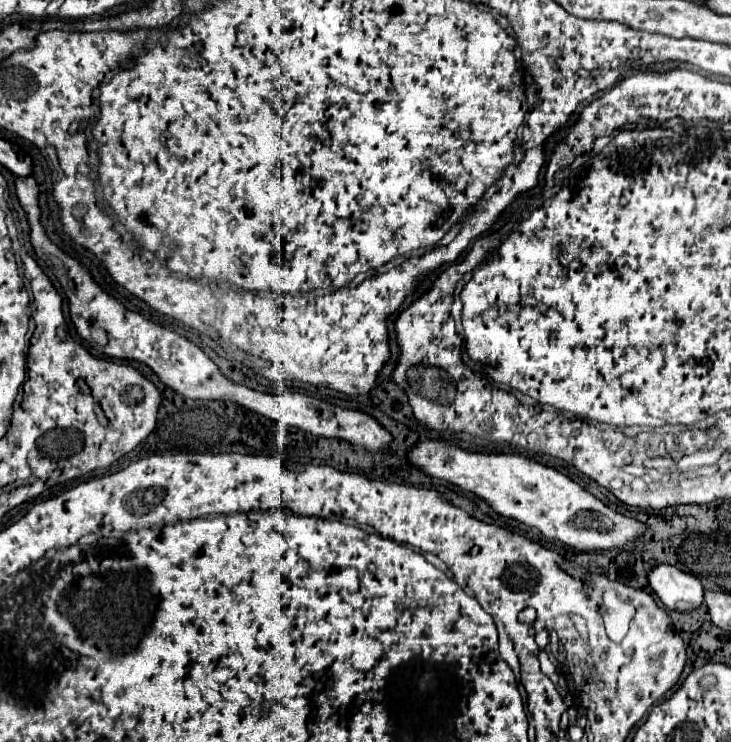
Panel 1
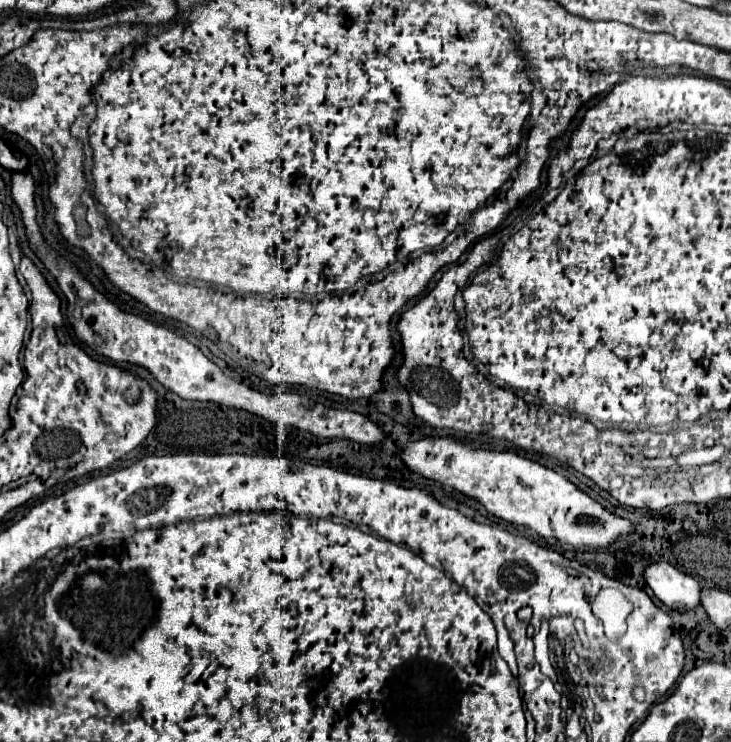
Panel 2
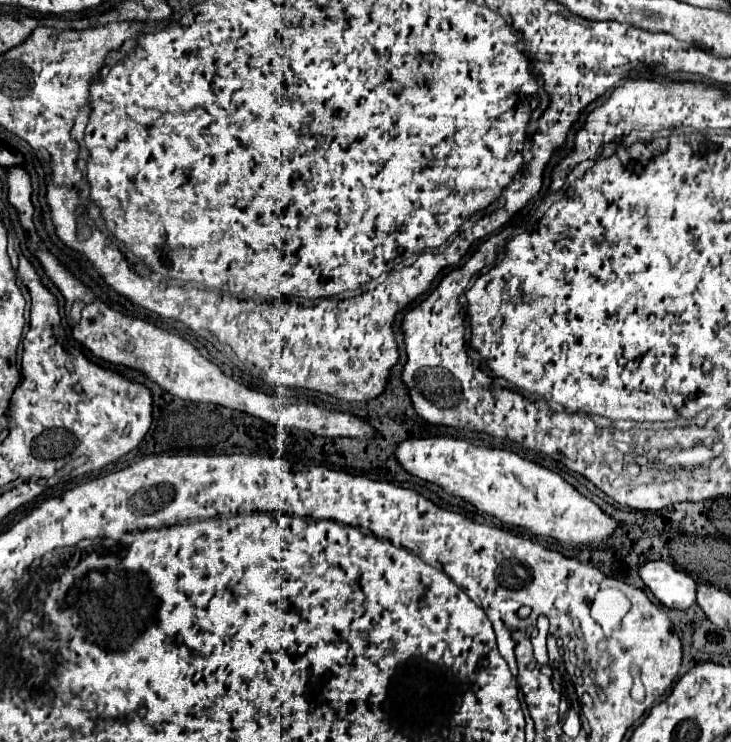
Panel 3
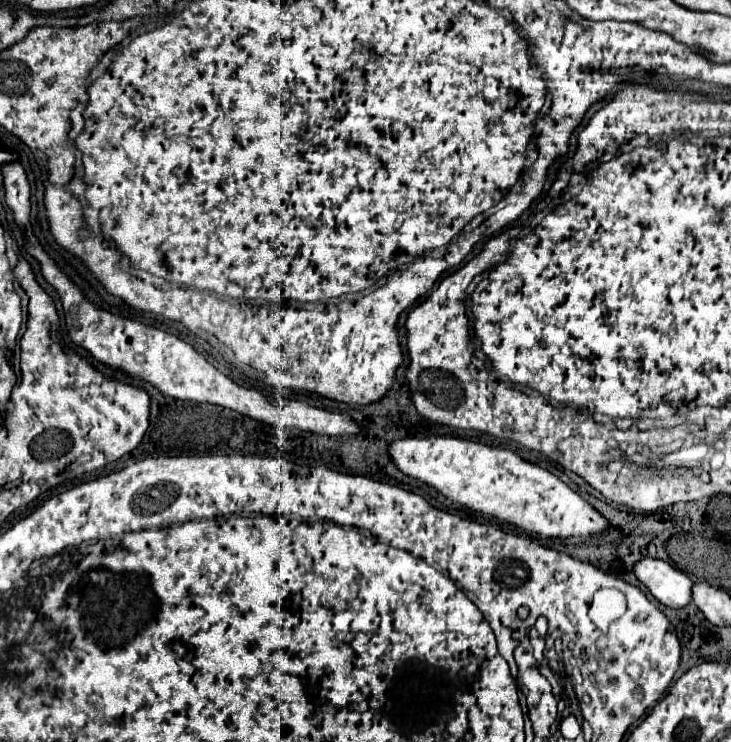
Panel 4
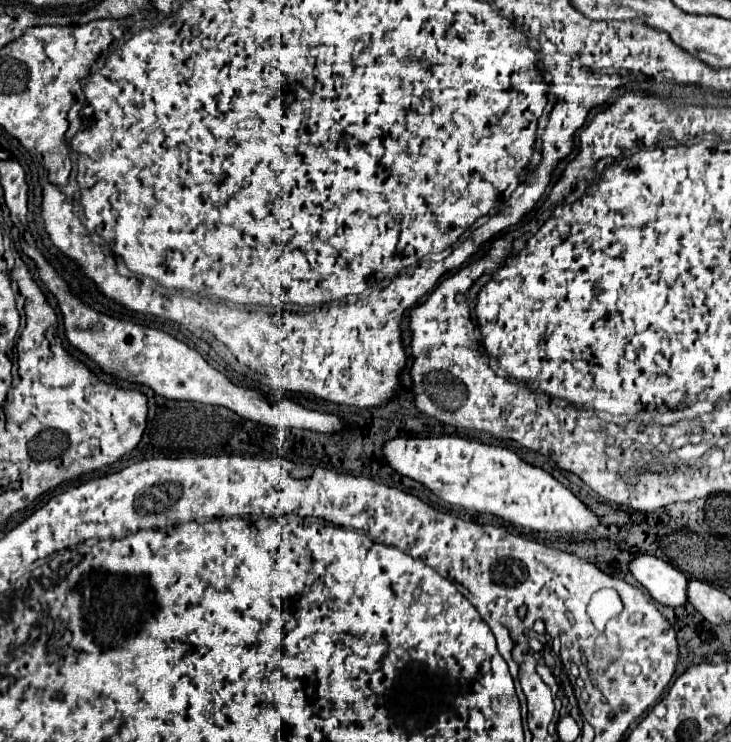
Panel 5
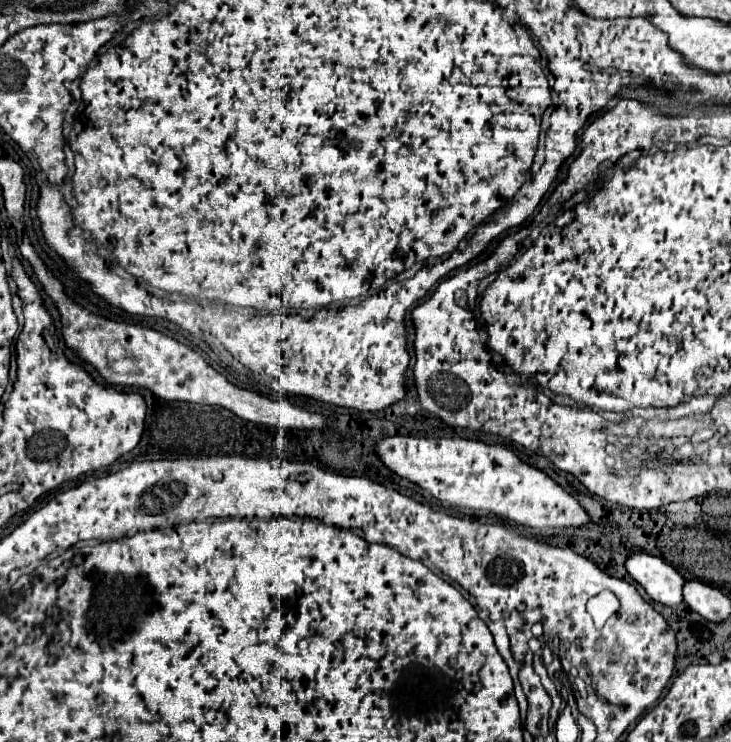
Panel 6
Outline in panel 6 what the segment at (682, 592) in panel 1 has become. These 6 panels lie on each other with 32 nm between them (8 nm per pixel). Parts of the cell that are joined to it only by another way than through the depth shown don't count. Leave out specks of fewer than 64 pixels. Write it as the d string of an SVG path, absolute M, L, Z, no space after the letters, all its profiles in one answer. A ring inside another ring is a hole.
M636 552L624 562L626 572L646 590L646 594L660 604L678 606L682 604L684 578L662 558L646 552Z

